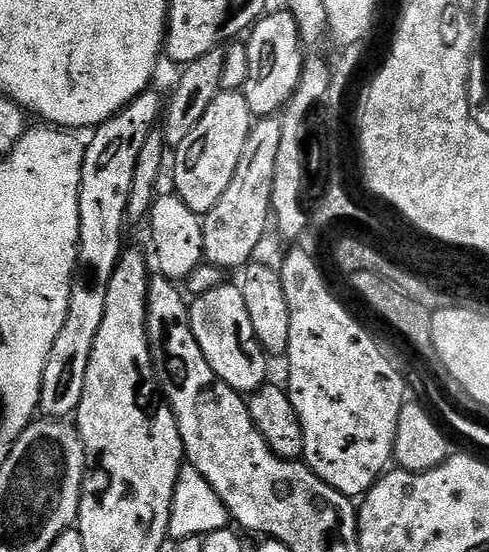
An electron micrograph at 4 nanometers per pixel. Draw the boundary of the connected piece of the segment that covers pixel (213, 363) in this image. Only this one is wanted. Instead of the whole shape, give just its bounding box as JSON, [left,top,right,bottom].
[190,286,269,393]

